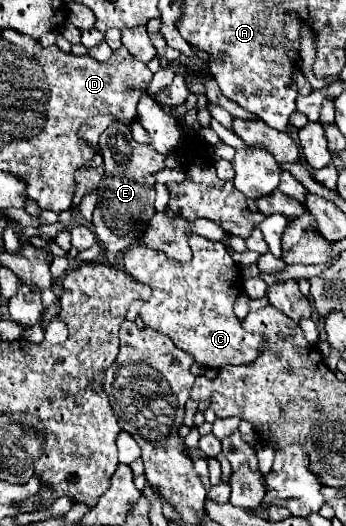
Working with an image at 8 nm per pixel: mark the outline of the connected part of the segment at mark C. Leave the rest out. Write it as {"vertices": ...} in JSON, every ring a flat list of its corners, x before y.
{"vertices":[[192,235,190,237,190,249,192,249,194,257,188,263,170,259,164,253,152,251,150,247,144,247,144,245,130,247,122,255,124,271,132,279,152,287,152,297,142,305,140,319,144,321,146,327,168,335,178,349,190,353,194,357,194,361,204,369,220,369,220,367,224,367,228,363,232,363,232,365,252,363,256,359,256,355,258,355,258,347,262,345,262,339,258,335,246,333,242,329,238,317,234,315,234,301,242,293,242,271,240,271,240,267,234,263,234,259,230,257,230,253,224,249,222,243,210,241,206,237]]}

